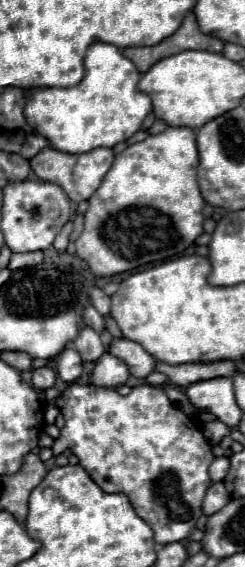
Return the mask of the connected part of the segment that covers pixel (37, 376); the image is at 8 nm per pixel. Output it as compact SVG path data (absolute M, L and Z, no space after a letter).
M42 367L42 369L32 371L32 385L40 391L52 387L54 381L56 381L56 373L52 371L52 367Z

